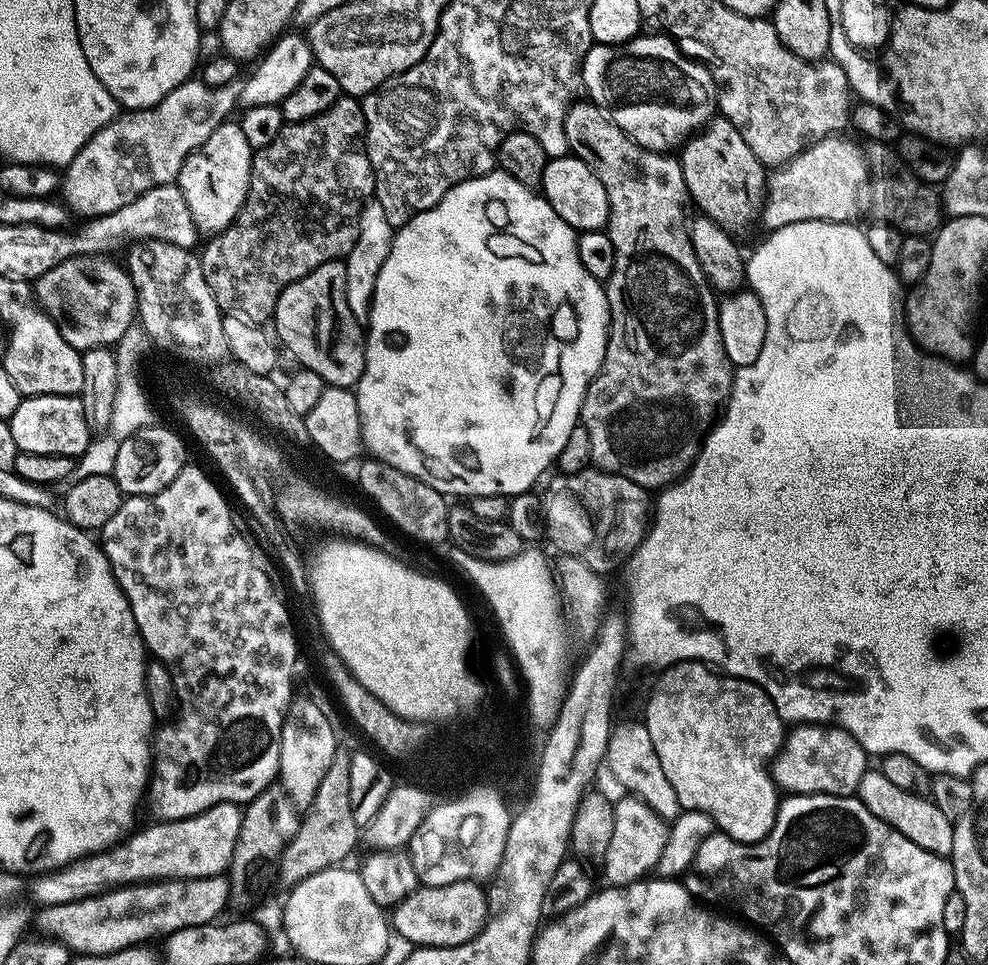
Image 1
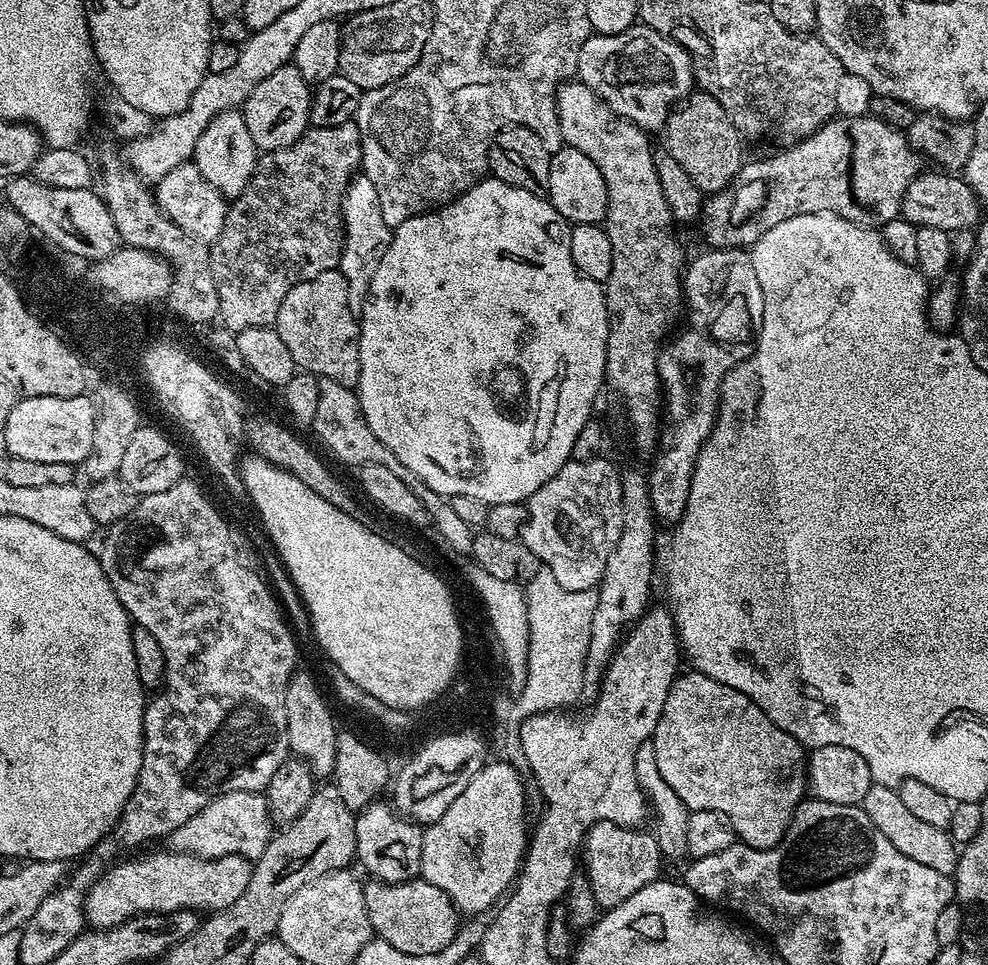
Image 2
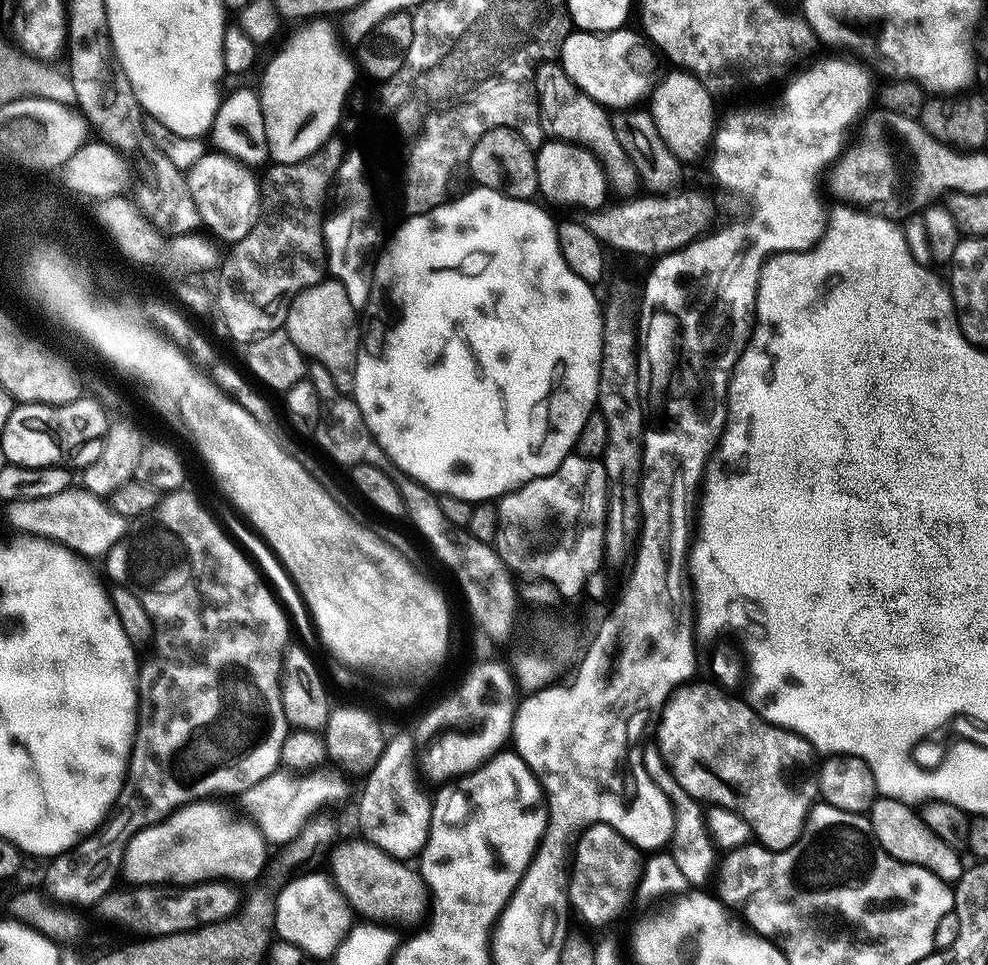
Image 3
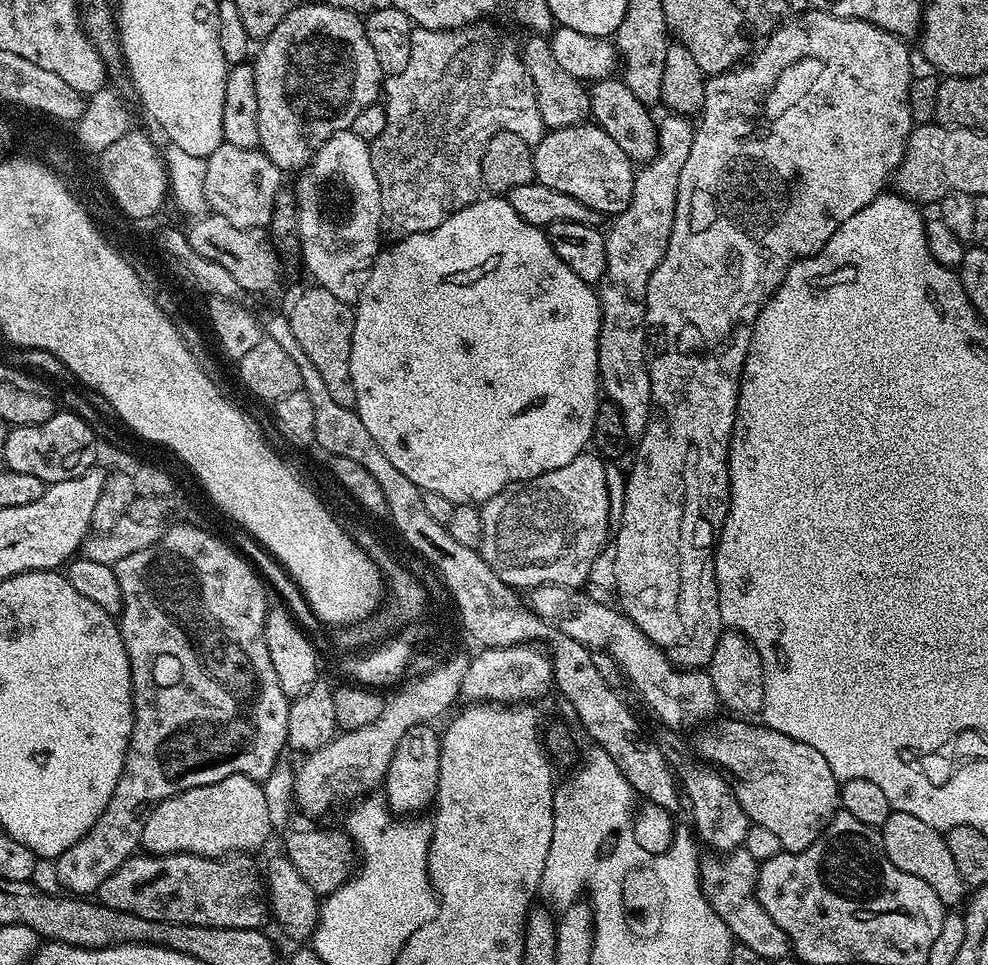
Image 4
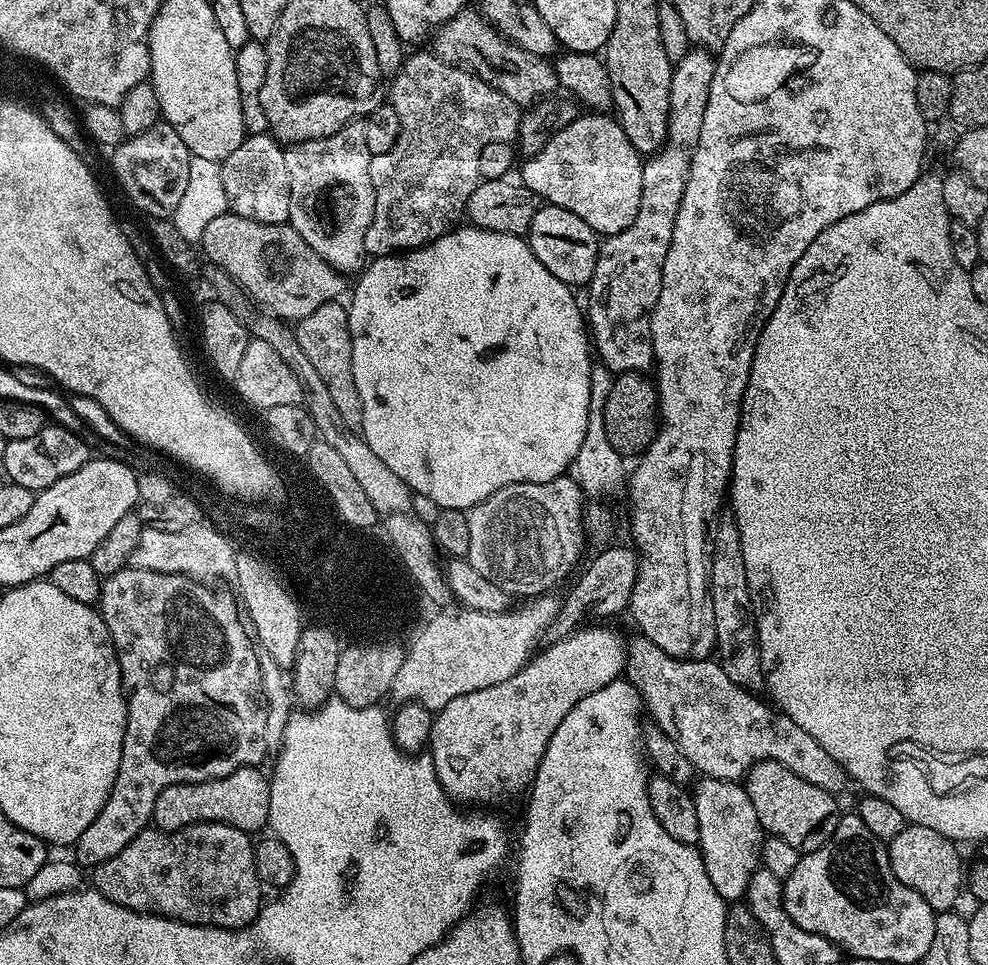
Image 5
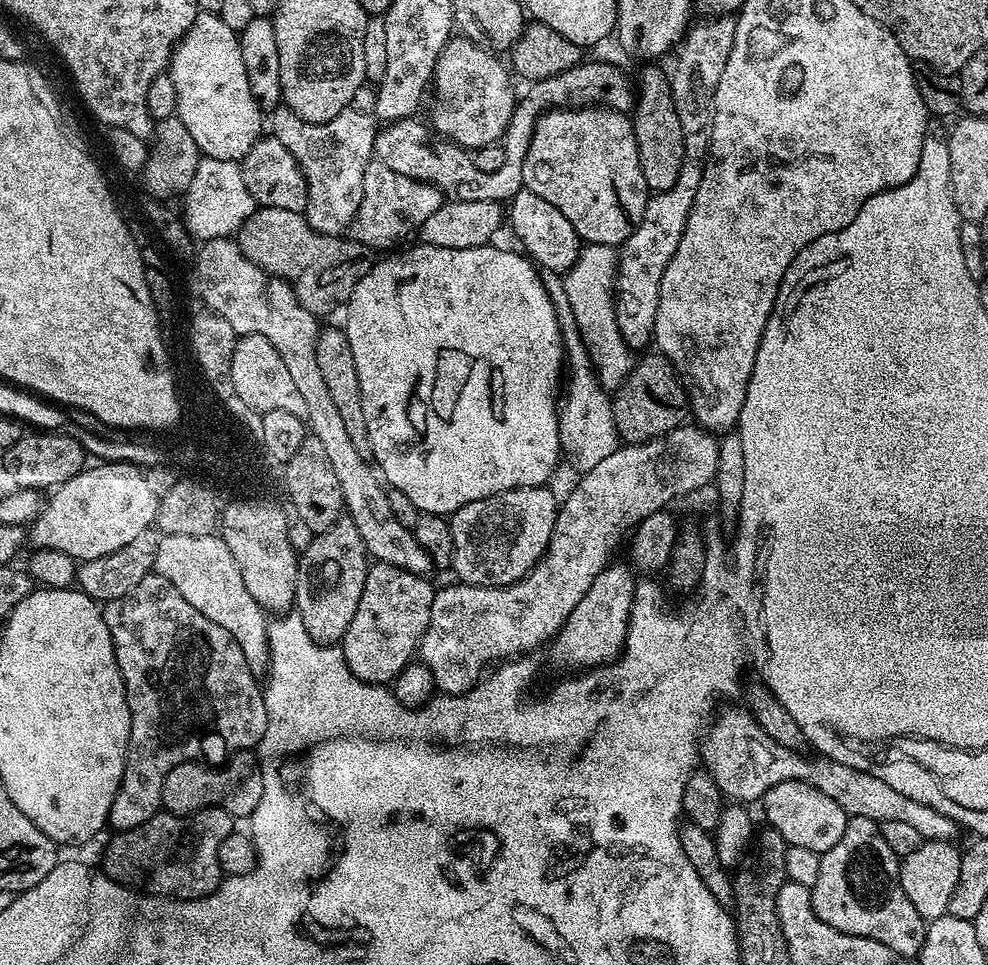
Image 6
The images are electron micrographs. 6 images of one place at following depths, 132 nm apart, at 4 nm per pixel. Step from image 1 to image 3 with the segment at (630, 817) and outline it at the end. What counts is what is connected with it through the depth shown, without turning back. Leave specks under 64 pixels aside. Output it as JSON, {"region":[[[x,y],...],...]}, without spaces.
{"region":[[[608,824],[589,825],[575,841],[574,855],[570,860],[570,875],[568,878],[568,902],[573,913],[580,915],[584,924],[592,928],[600,928],[608,924],[624,908],[631,892],[637,885],[642,872],[642,853],[624,837],[622,832],[614,830]]]}

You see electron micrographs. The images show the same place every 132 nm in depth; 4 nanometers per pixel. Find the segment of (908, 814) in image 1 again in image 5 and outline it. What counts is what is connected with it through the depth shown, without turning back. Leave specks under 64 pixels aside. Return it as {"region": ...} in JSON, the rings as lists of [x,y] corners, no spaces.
{"region":[[[905,823],[904,829],[894,838],[887,841],[890,866],[898,878],[910,890],[922,894],[926,902],[938,914],[951,912],[957,907],[956,899],[962,896],[962,885],[966,880],[966,872],[960,869],[960,852],[957,845],[950,838],[938,834],[938,830],[930,830],[930,826],[918,826]]]}

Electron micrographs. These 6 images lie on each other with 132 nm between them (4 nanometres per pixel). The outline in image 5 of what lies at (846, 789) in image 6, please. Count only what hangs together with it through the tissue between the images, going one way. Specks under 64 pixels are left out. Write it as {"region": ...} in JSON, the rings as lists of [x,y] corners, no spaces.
{"region":[[[643,634],[637,635],[637,640],[633,644],[631,641],[626,648],[626,678],[640,692],[647,715],[649,712],[656,725],[674,738],[674,742],[678,742],[678,750],[690,758],[693,769],[701,777],[740,782],[755,764],[773,760],[827,792],[840,794],[844,787],[849,787],[850,781],[843,766],[834,762],[834,758],[830,758],[830,754],[826,754],[826,750],[822,750],[822,746],[818,746],[818,742],[814,742],[814,738],[810,738],[810,734],[806,734],[806,730],[802,730],[802,726],[798,726],[798,722],[791,720],[785,712],[772,706],[767,708],[759,700],[759,695],[737,687],[720,665],[719,659],[681,658],[660,648],[663,647],[657,641],[648,640]]]}

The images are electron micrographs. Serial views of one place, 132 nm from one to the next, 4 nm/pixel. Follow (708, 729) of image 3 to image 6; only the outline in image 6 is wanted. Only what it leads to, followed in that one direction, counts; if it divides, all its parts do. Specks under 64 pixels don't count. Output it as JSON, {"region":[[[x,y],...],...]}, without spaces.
{"region":[[[797,780],[778,782],[778,786],[774,786],[765,794],[762,807],[764,816],[768,819],[767,827],[778,830],[785,845],[802,846],[805,850],[814,850],[821,854],[830,850],[830,846],[834,846],[838,838],[842,838],[849,817],[842,810],[842,806],[826,798],[822,790]]]}

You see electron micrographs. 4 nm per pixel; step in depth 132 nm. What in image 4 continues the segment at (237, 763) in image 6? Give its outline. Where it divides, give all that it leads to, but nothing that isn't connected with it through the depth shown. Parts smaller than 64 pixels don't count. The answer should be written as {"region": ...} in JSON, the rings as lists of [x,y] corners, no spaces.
{"region":[[[231,776],[230,778],[222,778],[222,782],[217,784],[211,784],[210,786],[198,786],[197,788],[191,788],[186,790],[182,794],[177,796],[168,796],[161,804],[156,808],[153,808],[148,813],[148,817],[144,819],[144,825],[142,826],[142,834],[140,835],[140,848],[145,853],[154,856],[165,856],[166,854],[178,854],[179,852],[189,852],[195,856],[210,856],[213,858],[227,858],[233,854],[252,854],[255,853],[255,848],[260,848],[268,840],[268,835],[273,835],[274,829],[270,822],[270,811],[266,806],[266,794],[263,787],[257,781],[252,780],[249,776]]]}

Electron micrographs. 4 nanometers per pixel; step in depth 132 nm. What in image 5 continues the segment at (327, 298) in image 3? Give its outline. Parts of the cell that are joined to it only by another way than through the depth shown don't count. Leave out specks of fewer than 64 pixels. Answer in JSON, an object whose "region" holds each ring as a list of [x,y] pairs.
{"region":[[[340,302],[318,306],[318,310],[306,314],[306,318],[295,321],[294,331],[298,346],[302,346],[302,354],[310,358],[310,366],[318,370],[318,378],[322,378],[326,390],[330,390],[330,402],[334,402],[334,410],[338,410],[341,425],[353,430],[363,429],[362,398],[358,398],[358,386],[354,386],[352,335],[347,307]]]}

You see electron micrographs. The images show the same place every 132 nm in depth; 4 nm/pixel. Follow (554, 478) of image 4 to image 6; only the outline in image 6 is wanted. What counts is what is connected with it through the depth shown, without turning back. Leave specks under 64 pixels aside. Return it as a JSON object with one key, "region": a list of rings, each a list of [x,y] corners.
{"region":[[[551,487],[515,488],[470,502],[451,513],[450,525],[453,536],[451,571],[456,571],[455,579],[462,584],[474,586],[492,586],[501,588],[507,584],[516,584],[523,580],[532,567],[543,558],[548,550],[550,534],[554,530],[558,511],[558,496],[551,492]]]}

